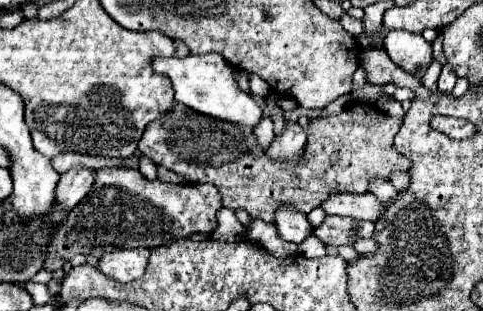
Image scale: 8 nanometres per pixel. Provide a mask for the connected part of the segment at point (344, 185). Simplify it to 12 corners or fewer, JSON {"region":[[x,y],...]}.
{"region":[[173,103],[139,151],[273,221],[411,167],[369,103],[309,119],[273,161],[253,129]]}

